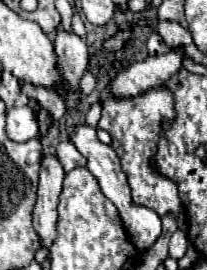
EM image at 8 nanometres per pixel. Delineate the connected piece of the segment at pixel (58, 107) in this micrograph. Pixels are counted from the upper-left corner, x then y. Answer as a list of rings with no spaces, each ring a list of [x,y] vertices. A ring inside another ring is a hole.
[[[21,84],[21,94],[27,96],[29,100],[39,102],[41,108],[45,108],[47,112],[51,112],[53,124],[57,123],[63,114],[65,114],[65,104],[63,104],[63,96],[57,90],[41,90],[33,84]]]

